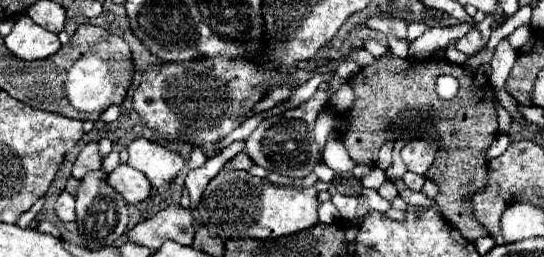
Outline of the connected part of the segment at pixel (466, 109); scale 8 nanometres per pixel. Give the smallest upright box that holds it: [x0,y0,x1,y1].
[344,56,496,240]

